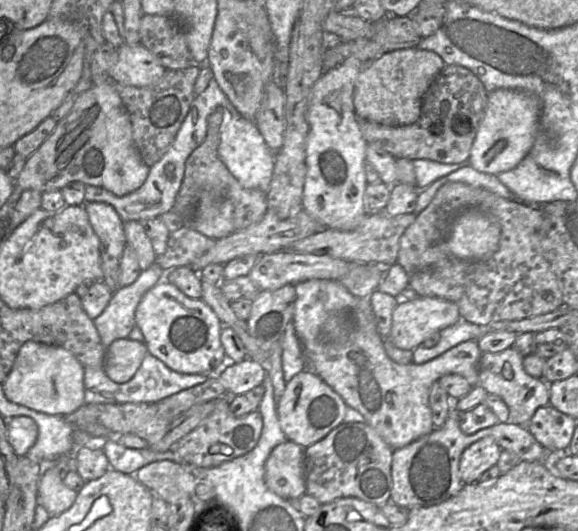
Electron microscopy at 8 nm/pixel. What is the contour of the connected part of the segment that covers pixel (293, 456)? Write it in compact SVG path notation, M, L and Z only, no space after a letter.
M287 440L277 445L265 462L266 486L289 501L306 494L304 451L305 448Z

